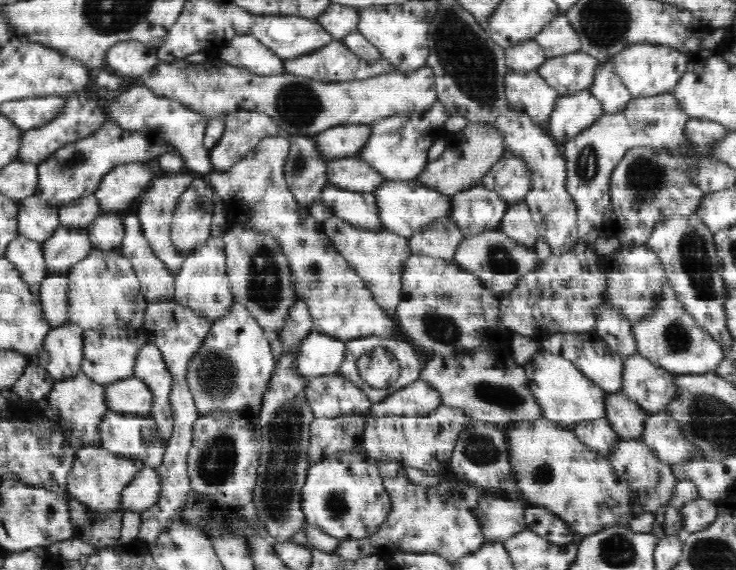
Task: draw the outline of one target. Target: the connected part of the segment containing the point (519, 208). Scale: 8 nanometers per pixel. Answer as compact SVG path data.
M524 202L510 205L499 231L528 249L533 249L540 237L530 210Z

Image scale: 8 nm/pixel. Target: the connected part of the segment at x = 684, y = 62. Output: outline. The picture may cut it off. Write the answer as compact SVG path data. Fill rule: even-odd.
M640 43L626 46L622 52L613 56L612 61L615 74L626 85L631 95L634 98L646 98L662 93L673 93L676 84L686 72L692 55L670 45L654 46L654 44Z

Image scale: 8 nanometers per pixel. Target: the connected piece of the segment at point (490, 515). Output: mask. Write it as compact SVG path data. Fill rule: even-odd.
M481 496L478 499L477 514L481 521L482 534L486 541L504 542L507 538L526 529L523 500Z

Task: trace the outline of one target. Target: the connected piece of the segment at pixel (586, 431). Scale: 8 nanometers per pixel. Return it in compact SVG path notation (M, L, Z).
M605 418L576 423L571 427L584 444L605 457L610 452L612 444L618 444L618 440L621 440Z

